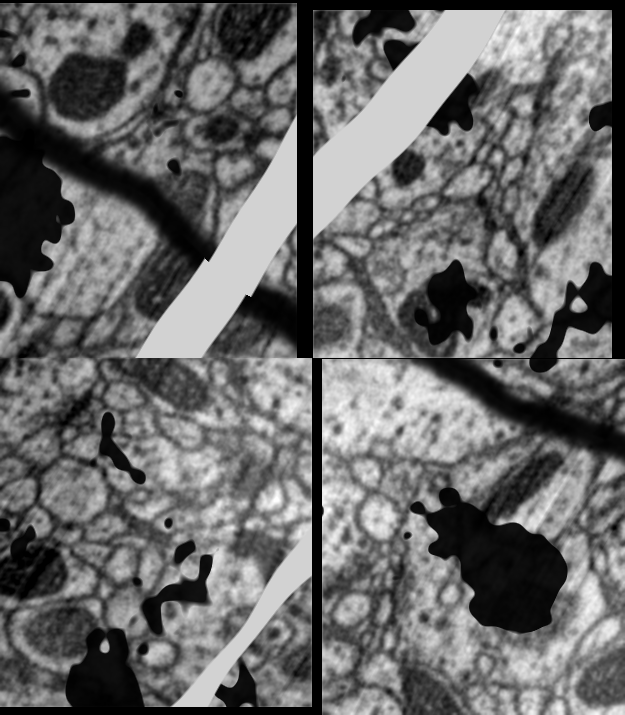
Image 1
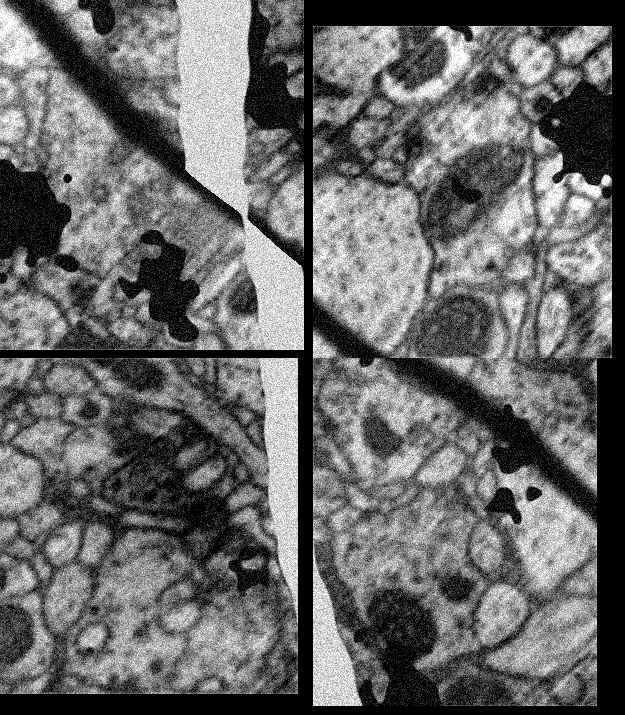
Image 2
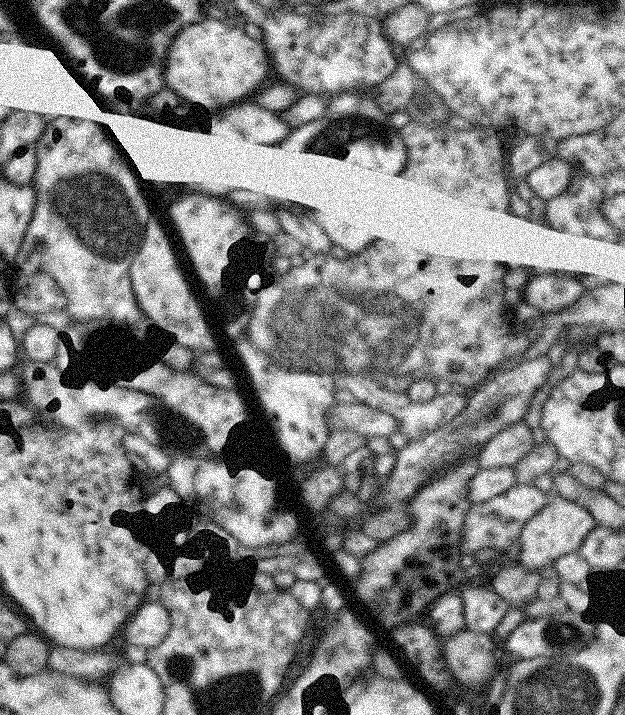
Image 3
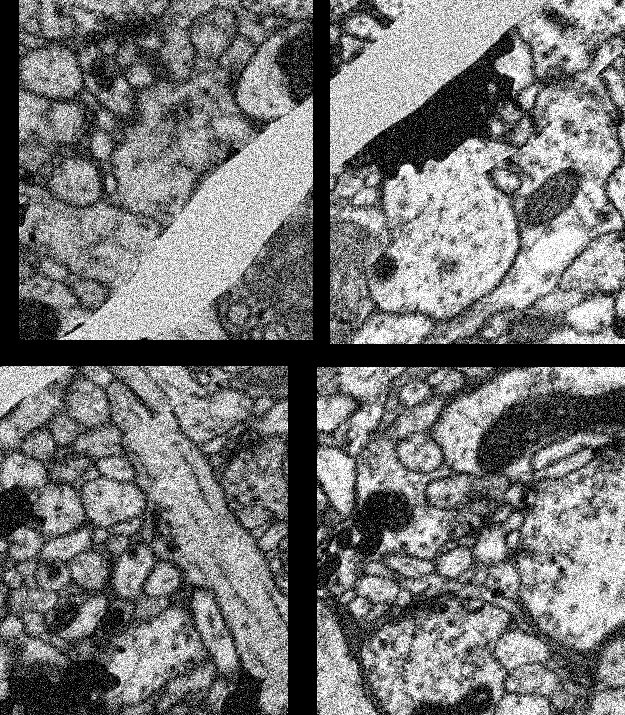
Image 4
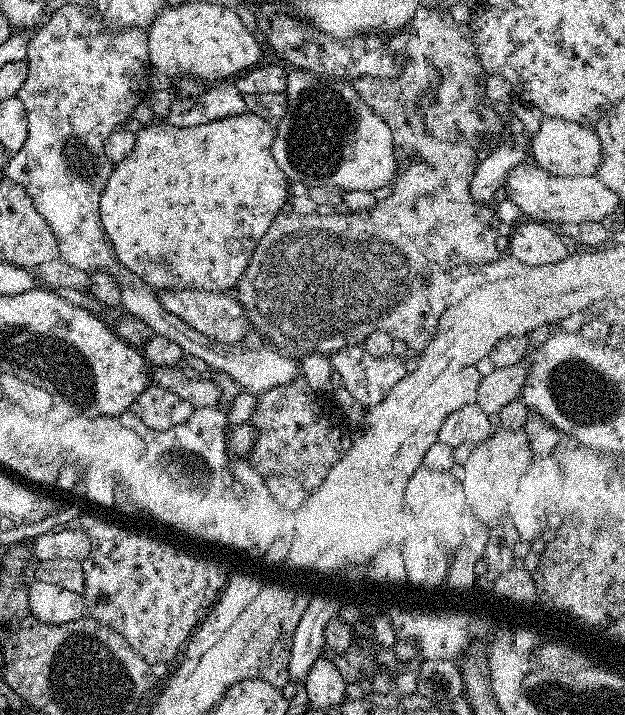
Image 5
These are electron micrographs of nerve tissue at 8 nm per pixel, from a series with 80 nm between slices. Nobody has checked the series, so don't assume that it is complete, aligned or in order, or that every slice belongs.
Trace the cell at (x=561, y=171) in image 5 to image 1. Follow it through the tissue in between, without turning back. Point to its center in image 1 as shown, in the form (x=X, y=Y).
(x=378, y=518)

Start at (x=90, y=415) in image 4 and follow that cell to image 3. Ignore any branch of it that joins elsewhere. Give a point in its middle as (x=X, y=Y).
(x=538, y=462)

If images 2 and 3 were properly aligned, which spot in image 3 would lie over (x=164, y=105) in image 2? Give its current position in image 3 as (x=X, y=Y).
(x=339, y=117)

